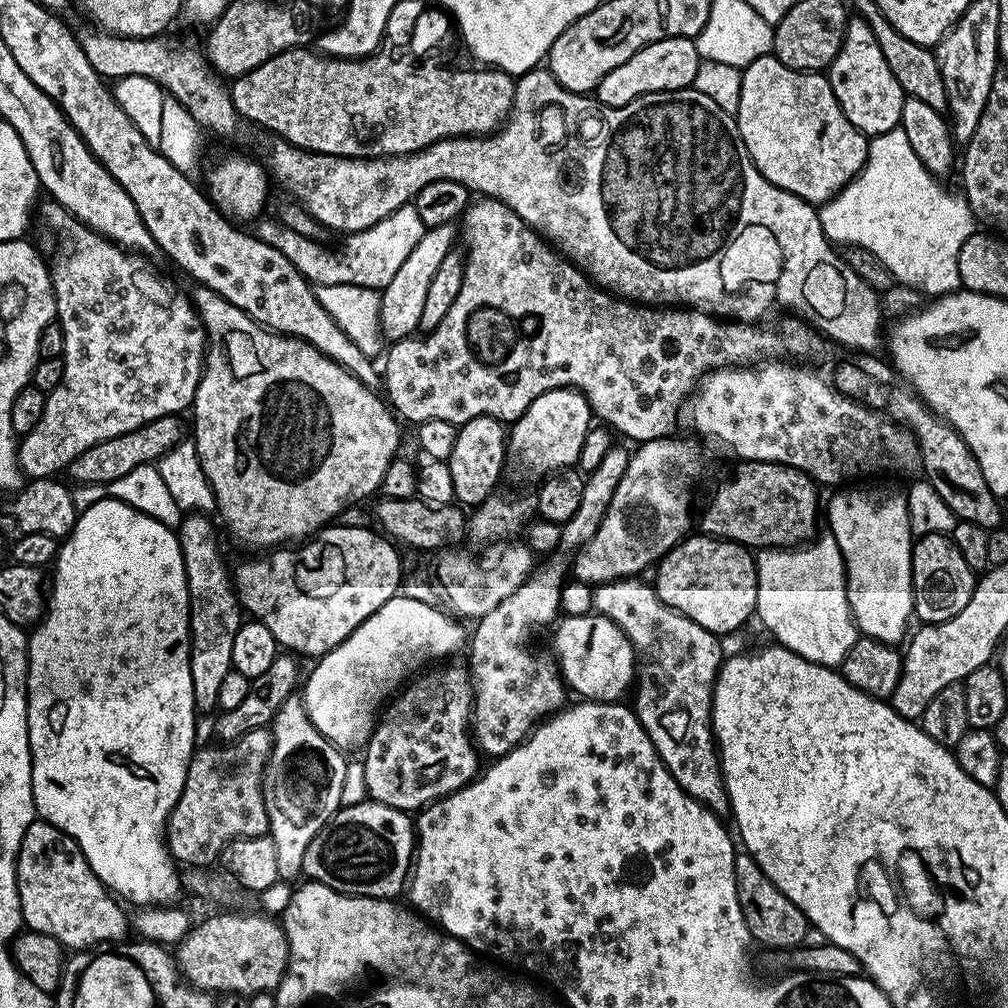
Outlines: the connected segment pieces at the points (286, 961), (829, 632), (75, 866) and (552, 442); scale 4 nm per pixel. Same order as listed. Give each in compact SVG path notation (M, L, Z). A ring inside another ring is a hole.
M268 914L260 916L212 916L193 927L174 948L176 967L180 975L201 992L217 994L255 994L272 992L290 968L290 936L275 924Z
M820 534L811 542L805 543L803 546L793 547L791 550L786 548L770 548L760 550L755 553L756 557L756 577L758 578L758 598L756 599L755 615L760 616L760 620L766 627L772 631L772 636L777 645L782 648L789 648L794 654L798 654L802 658L806 658L815 664L824 664L828 668L836 668L846 658L846 654L854 646L854 642L858 639L858 629L856 623L852 621L852 611L848 606L848 595L844 590L844 559L840 556L840 548L836 545L836 539L830 534Z
M43 818L33 819L22 838L16 859L16 885L24 924L31 931L50 934L69 949L84 950L87 944L96 946L101 941L120 942L127 937L128 928L130 932L130 916L96 877L75 838Z
M555 388L530 402L530 406L511 425L506 440L506 456L510 468L528 480L539 482L545 476L577 463L582 444L593 427L592 408L575 388Z

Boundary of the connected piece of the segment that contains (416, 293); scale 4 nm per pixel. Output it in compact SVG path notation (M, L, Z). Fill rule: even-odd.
M453 223L425 229L422 238L414 246L414 250L410 250L406 262L402 262L398 274L394 274L391 282L382 289L380 293L380 330L385 341L395 342L409 339L419 329L422 308L425 305L426 292L430 289L430 282L438 273L438 268L442 266L442 262L445 262L446 254L453 251L455 247L454 240L456 238L457 241L458 232L457 229L456 232L454 229Z

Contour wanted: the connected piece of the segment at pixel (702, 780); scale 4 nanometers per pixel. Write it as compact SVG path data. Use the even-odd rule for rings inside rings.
M629 578L627 580L611 580L608 584L598 584L594 588L594 608L599 615L610 618L615 624L623 630L626 638L631 642L636 650L638 657L638 683L634 688L634 696L636 692L636 704L634 703L634 711L641 726L646 730L646 734L650 738L650 742L656 747L656 752L660 756L661 762L670 770L670 774L678 782L678 786L682 786L682 790L686 790L686 794L690 794L694 799L699 800L706 808L711 808L717 814L724 814L729 811L728 791L724 789L724 776L720 773L720 757L716 741L712 734L712 688L716 685L716 674L720 671L720 665L726 659L726 651L720 645L721 637L715 632L706 630L702 626L698 626L698 622L694 622L690 618L683 616L681 612L676 612L670 606L666 606L662 602L662 598L658 598L655 587L651 583L643 584L643 579Z

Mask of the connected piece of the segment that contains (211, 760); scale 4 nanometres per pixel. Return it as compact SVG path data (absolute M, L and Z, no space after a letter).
M262 727L245 732L240 737L238 750L226 750L224 756L208 756L200 751L193 755L180 800L169 814L166 825L166 843L173 861L181 865L208 866L204 864L221 859L224 847L231 840L269 835L268 811L258 772L264 772L271 750L272 733Z

